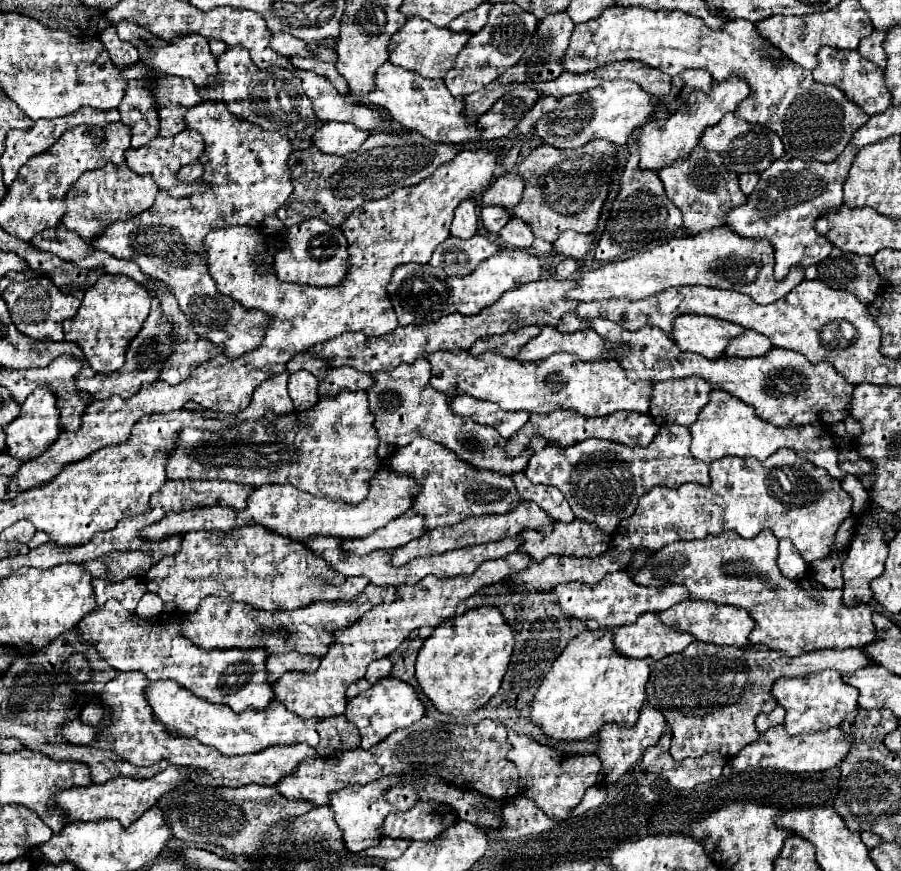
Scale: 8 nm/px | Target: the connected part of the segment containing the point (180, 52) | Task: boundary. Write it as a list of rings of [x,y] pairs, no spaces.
[[[119,22],[115,28],[117,28],[117,36],[121,40],[131,42],[139,50],[139,58],[145,60],[145,64],[149,64],[149,68],[155,68],[155,70],[161,70],[165,74],[179,76],[179,78],[189,78],[199,88],[205,84],[215,84],[217,60],[211,54],[209,44],[203,36],[189,34],[189,36],[181,36],[181,38],[169,42],[169,40],[159,40],[157,36],[151,36],[151,32],[147,32],[145,28],[141,28],[133,22]]]

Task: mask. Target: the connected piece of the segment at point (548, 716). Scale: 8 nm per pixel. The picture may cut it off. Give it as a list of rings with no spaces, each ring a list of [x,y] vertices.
[[[583,630],[553,662],[551,672],[535,692],[531,720],[549,738],[567,742],[585,740],[609,722],[625,728],[633,726],[645,702],[647,678],[649,660],[629,660],[615,652],[611,630]]]

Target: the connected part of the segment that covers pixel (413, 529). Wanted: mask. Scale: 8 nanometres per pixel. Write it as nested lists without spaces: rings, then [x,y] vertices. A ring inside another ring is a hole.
[[[407,510],[403,516],[391,520],[387,526],[373,532],[371,536],[345,540],[343,548],[347,548],[347,552],[357,552],[361,556],[373,550],[395,550],[411,540],[421,538],[425,532],[427,528],[423,526],[423,516],[413,510]]]

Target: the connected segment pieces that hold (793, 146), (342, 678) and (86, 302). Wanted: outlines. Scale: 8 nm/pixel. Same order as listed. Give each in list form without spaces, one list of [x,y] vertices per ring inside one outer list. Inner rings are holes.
[[[611,6],[599,18],[575,26],[561,64],[571,74],[593,72],[609,62],[623,60],[639,60],[669,76],[677,76],[685,68],[707,70],[719,82],[737,74],[751,86],[751,96],[737,110],[739,118],[777,132],[785,144],[785,152],[793,158],[833,162],[869,116],[857,104],[849,102],[839,88],[817,84],[811,70],[793,64],[789,58],[783,60],[783,66],[775,66],[779,54],[781,50],[765,40],[755,24],[747,20],[729,20],[723,28],[713,30],[701,18],[681,10],[653,12],[637,6]]]
[[[525,552],[509,554],[507,558],[499,560],[485,560],[471,576],[453,576],[453,578],[435,578],[425,576],[419,584],[413,586],[399,586],[397,600],[391,604],[379,604],[371,608],[357,624],[345,628],[335,634],[335,642],[329,648],[329,654],[321,660],[321,666],[315,674],[305,672],[289,672],[281,676],[281,680],[273,686],[275,698],[287,704],[287,708],[303,718],[333,718],[345,712],[347,698],[345,690],[349,684],[361,680],[367,672],[367,666],[373,660],[387,658],[409,634],[421,626],[439,626],[441,622],[449,620],[457,612],[457,604],[473,596],[481,586],[497,584],[513,572],[521,572],[529,566],[529,556]]]
[[[103,274],[99,276],[97,284],[85,290],[79,312],[71,320],[63,322],[65,340],[79,344],[93,372],[115,372],[123,366],[127,346],[143,328],[143,322],[149,316],[149,308],[149,292],[135,280],[127,276]]]

